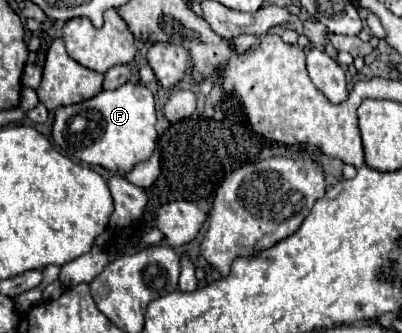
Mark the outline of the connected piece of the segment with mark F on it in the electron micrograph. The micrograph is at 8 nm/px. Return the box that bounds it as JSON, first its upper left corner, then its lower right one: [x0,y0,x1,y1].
[52,82,156,176]

